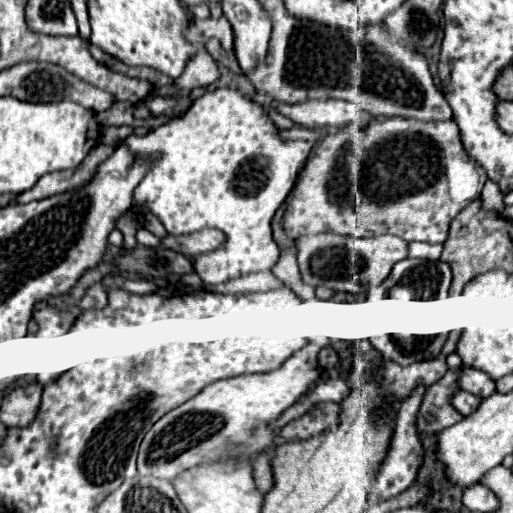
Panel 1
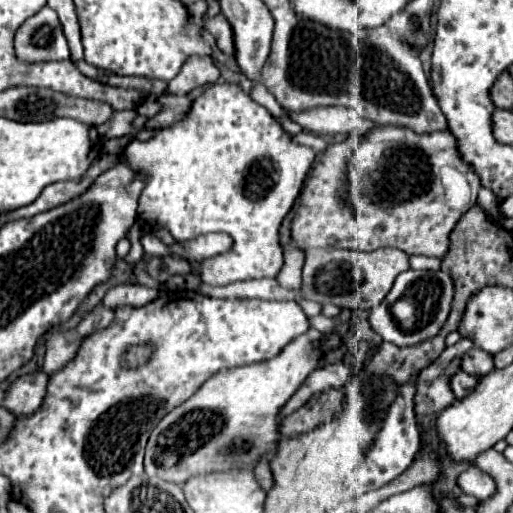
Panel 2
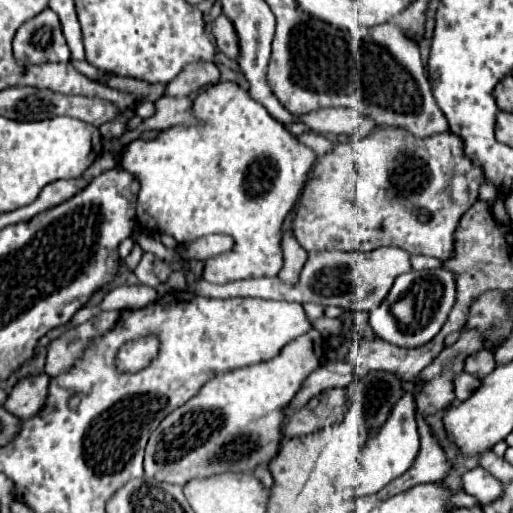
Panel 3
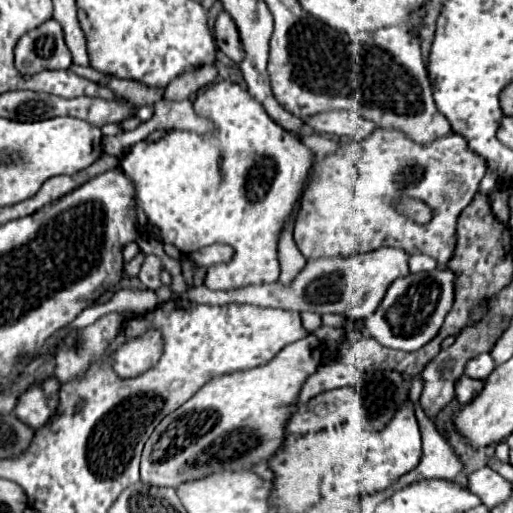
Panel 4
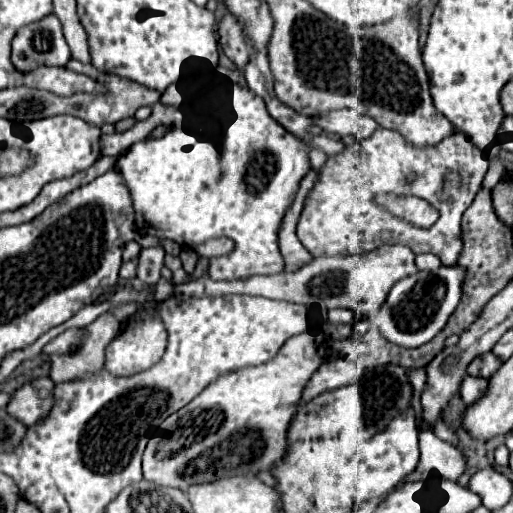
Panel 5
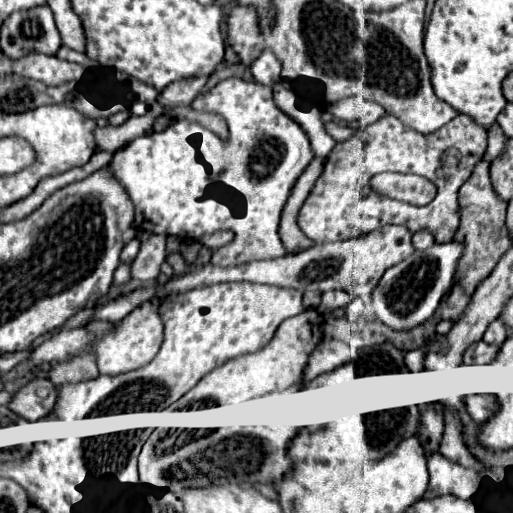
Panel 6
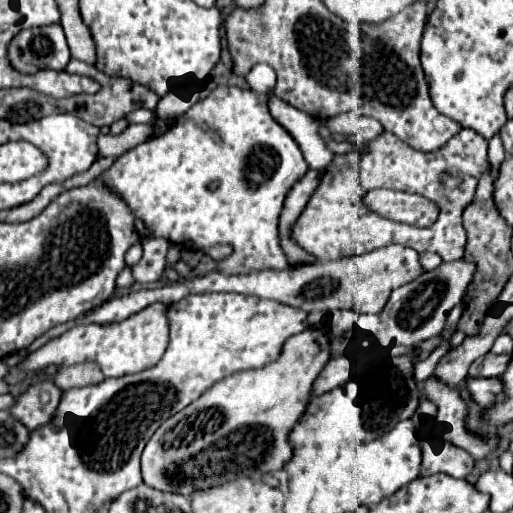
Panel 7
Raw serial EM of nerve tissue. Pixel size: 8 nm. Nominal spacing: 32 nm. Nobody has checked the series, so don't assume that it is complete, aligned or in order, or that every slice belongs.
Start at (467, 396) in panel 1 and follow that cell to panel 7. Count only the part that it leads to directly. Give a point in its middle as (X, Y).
(482, 392)

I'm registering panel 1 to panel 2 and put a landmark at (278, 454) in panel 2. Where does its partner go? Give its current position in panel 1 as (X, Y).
(279, 457)

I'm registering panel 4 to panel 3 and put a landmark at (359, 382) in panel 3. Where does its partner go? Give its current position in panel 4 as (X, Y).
(359, 383)

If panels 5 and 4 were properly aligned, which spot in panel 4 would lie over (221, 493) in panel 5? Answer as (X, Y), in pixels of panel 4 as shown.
(214, 490)

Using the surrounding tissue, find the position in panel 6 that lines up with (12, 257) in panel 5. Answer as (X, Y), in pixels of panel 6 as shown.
(5, 260)

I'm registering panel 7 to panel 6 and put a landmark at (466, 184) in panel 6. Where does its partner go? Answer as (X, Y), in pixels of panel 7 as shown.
(469, 208)

